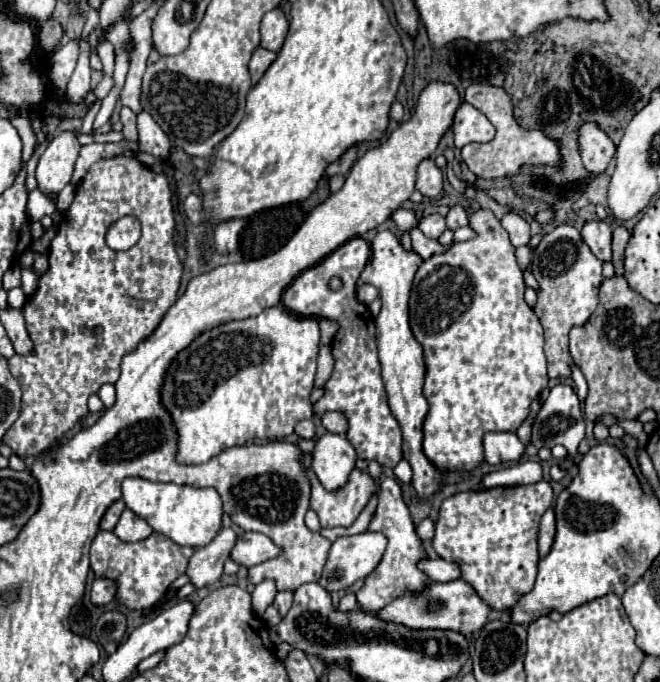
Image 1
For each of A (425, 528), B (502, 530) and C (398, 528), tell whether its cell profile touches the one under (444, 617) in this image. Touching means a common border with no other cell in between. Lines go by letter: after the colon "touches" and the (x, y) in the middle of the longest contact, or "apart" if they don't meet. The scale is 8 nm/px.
A: apart
B: touches (476, 592)
C: touches (401, 596)

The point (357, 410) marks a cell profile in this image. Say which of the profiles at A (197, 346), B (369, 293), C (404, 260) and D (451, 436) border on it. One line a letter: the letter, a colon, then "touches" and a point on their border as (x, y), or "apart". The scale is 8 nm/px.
A: touches (296, 315)
B: touches (359, 299)
C: touches (385, 388)
D: apart

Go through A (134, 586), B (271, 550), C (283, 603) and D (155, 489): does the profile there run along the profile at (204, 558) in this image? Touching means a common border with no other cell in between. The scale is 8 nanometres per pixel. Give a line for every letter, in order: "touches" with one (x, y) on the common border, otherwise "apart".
A: touches (188, 560)
B: touches (231, 547)
C: apart
D: touches (209, 541)

